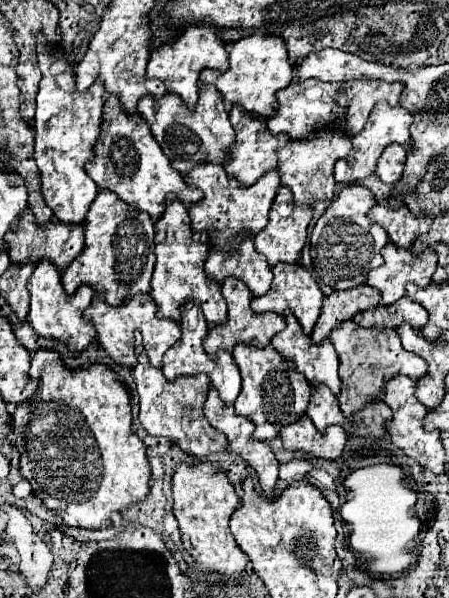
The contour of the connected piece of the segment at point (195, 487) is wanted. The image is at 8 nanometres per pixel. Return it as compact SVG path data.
M180 462L174 468L172 476L172 498L174 498L174 516L180 526L182 544L190 556L202 566L216 570L226 576L240 574L248 558L238 548L232 532L230 532L230 516L234 508L240 504L240 498L234 486L228 482L226 474L222 472L218 462L198 462L198 464L184 464Z

